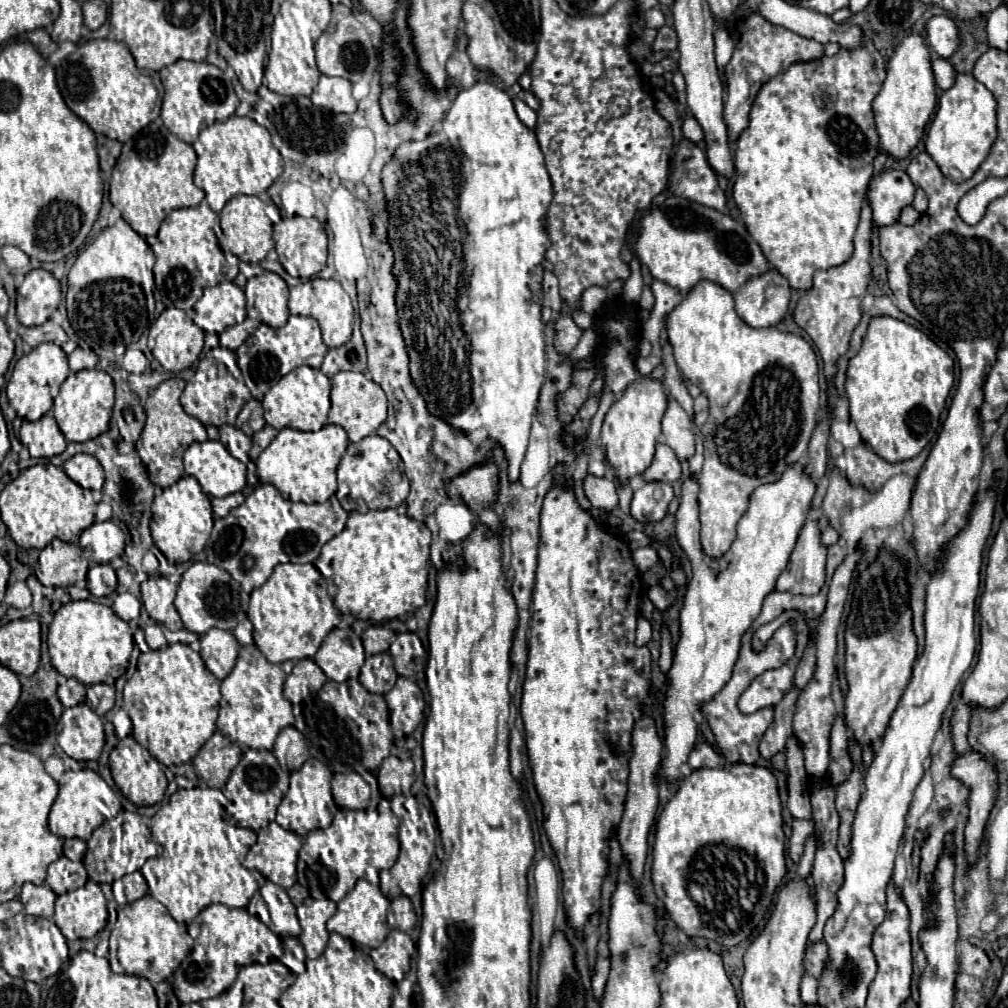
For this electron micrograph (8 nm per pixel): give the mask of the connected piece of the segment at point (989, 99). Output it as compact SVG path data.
M956 75L952 89L944 91L938 101L934 121L926 131L926 151L938 163L944 177L954 183L962 183L974 175L974 171L988 157L992 143L996 141L996 99L994 95L974 79L974 75Z

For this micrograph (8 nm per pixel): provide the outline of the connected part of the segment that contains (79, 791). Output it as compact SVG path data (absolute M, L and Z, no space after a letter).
M90 769L66 771L66 773L60 777L60 781L58 781L60 793L58 793L58 797L56 797L56 801L54 801L52 809L50 809L50 831L52 831L54 835L58 835L58 837L62 837L62 839L78 837L78 839L88 841L90 835L92 835L92 831L102 825L104 817L102 817L100 811L96 809L96 801L94 801L94 797L92 797L90 791L88 791L88 785L90 785L90 783L104 783L104 779L102 779L98 773L90 771Z

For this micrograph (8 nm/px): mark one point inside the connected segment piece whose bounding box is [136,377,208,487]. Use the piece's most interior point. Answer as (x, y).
(168, 431)

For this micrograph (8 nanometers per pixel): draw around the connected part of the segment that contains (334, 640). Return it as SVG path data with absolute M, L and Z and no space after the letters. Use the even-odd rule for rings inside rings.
M350 627L332 629L314 655L314 661L324 671L324 675L338 683L344 683L350 677L358 677L365 659L362 641Z

